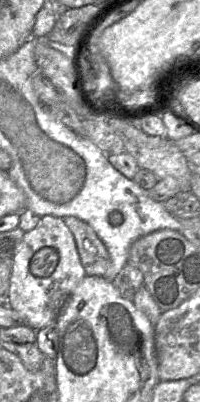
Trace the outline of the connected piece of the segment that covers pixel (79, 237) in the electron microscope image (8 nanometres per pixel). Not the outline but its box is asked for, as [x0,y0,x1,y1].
[65,216,111,276]

